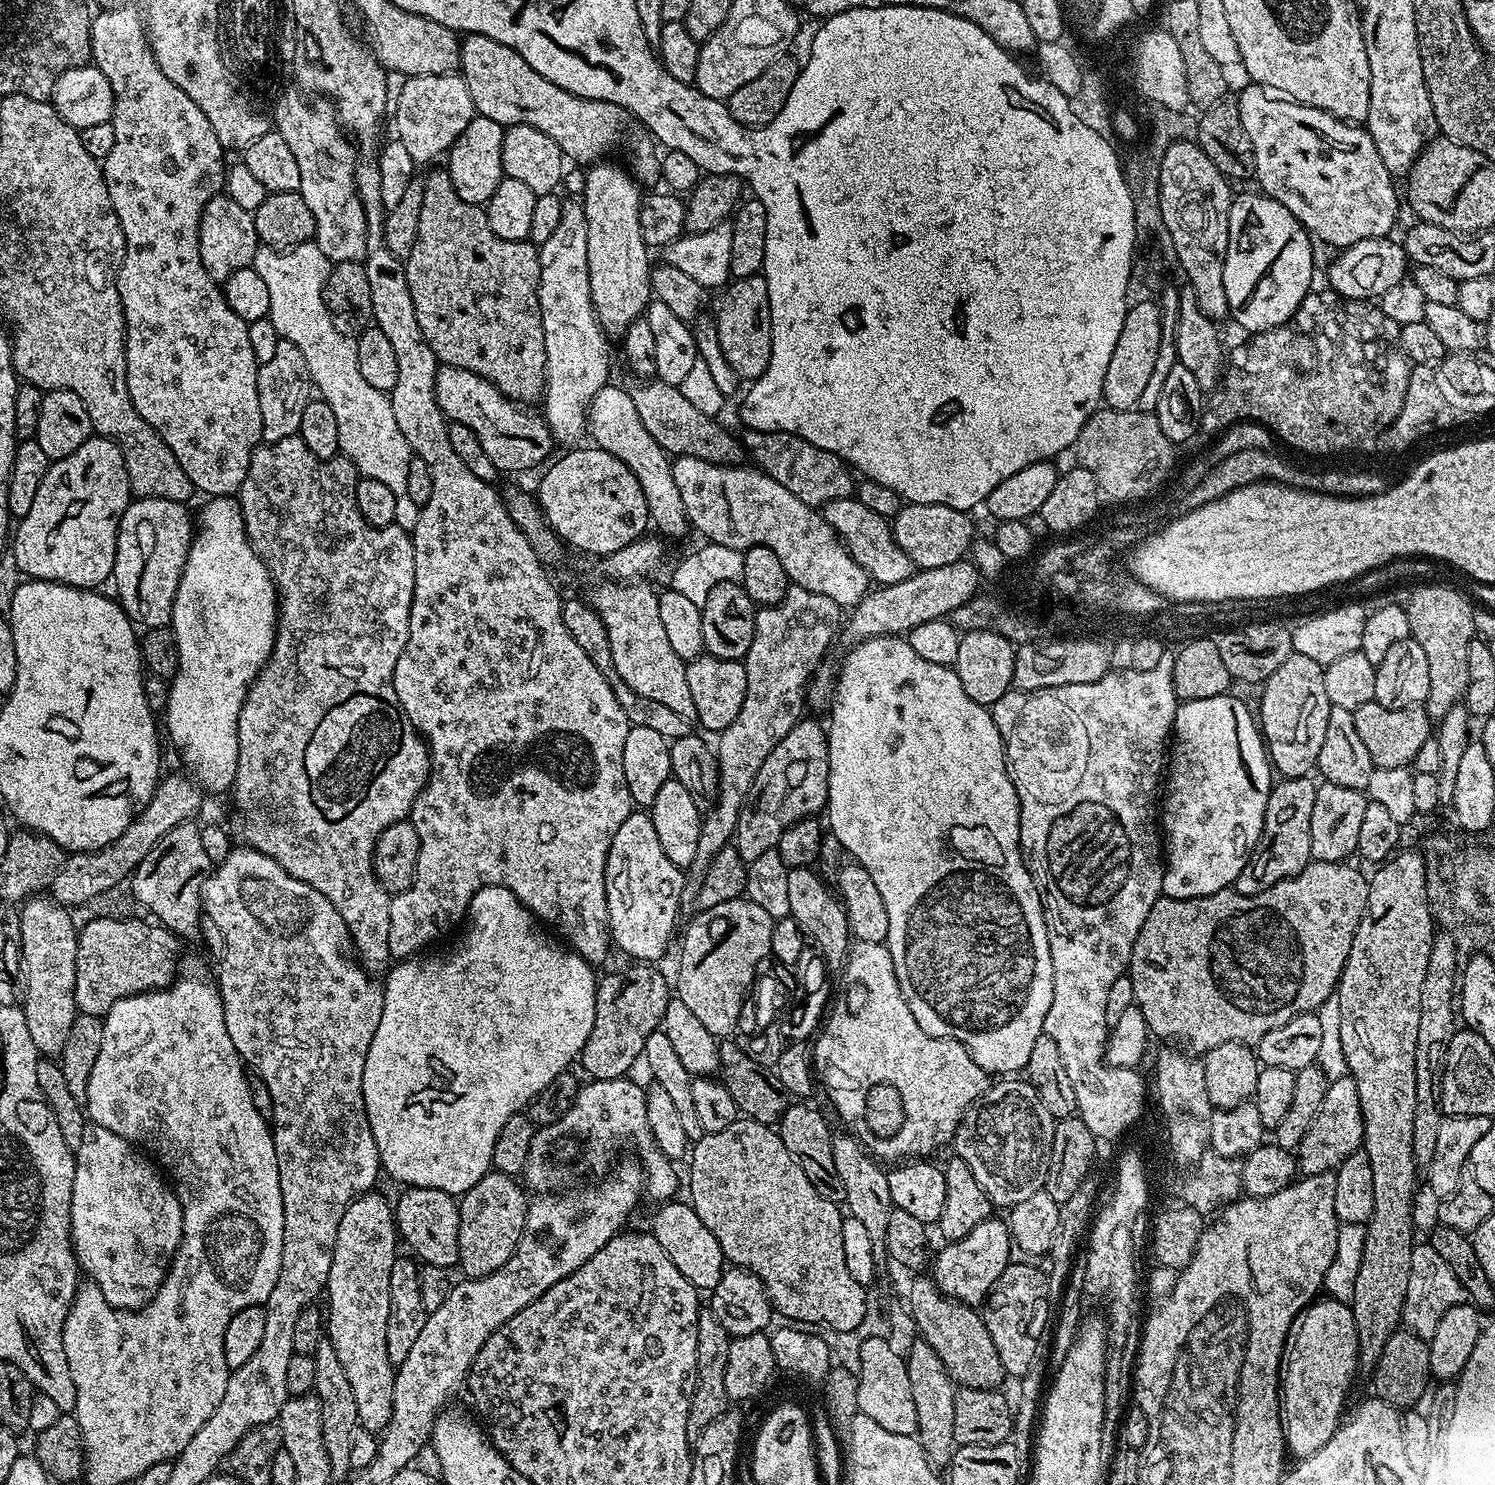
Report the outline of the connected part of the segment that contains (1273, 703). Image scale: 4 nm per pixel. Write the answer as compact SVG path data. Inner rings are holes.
M1293 652L1286 658L1286 662L1282 662L1282 666L1278 666L1278 670L1274 670L1274 674L1270 674L1270 678L1264 681L1259 692L1258 727L1264 737L1273 769L1284 778L1309 775L1316 768L1318 750L1322 750L1322 742L1326 738L1326 722L1333 708L1330 698L1326 698L1323 667L1318 662L1314 662L1314 658L1306 658L1302 654Z

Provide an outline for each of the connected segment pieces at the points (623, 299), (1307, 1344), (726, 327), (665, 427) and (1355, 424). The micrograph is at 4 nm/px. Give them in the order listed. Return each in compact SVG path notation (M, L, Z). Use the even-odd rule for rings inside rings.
M600 162L595 166L587 169L588 174L588 190L582 197L582 203L586 218L586 230L588 231L589 238L589 278L590 278L590 296L594 302L594 310L596 311L596 317L600 323L601 328L609 337L617 338L623 337L628 331L628 327L635 321L641 319L645 315L646 305L653 299L652 294L652 281L646 278L646 268L644 272L644 252L646 253L646 245L642 238L642 226L638 223L638 196L636 200L636 187L638 187L637 181L630 175L629 169L624 168L611 168L608 162Z
M1317 1298L1312 1301L1306 1308L1301 1308L1300 1313L1292 1319L1292 1325L1288 1331L1288 1340L1284 1344L1284 1359L1282 1361L1282 1391L1280 1393L1280 1411L1284 1421L1284 1443L1289 1453L1293 1452L1293 1457L1303 1458L1314 1454L1318 1450L1322 1450L1322 1446L1326 1446L1326 1442L1330 1442L1330 1438L1336 1432L1342 1423L1342 1417L1345 1415L1346 1407L1344 1402L1348 1398L1348 1391L1352 1388L1352 1379L1358 1376L1358 1365L1360 1355L1358 1354L1358 1330L1354 1326L1354 1314L1349 1305L1343 1304L1341 1300L1333 1300L1331 1298Z
M757 274L735 279L725 291L726 298L715 313L716 333L723 357L743 381L756 380L765 372L772 357L773 330L770 322L770 298L766 278Z
M655 378L649 381L636 380L632 383L634 384L630 384L627 389L638 416L650 436L668 455L688 456L720 465L734 466L743 461L741 458L744 458L744 451L739 437L720 426L717 419L695 409L677 385L664 383Z
M1321 294L1319 296L1312 296L1308 295L1305 298L1303 304L1301 304L1300 308L1294 313L1289 320L1287 320L1284 324L1280 325L1279 328L1270 331L1270 332L1257 332L1255 334L1249 335L1247 337L1248 341L1245 342L1241 348L1236 348L1231 350L1230 355L1227 357L1226 360L1226 371L1222 377L1222 387L1211 393L1210 399L1204 405L1204 411L1200 413L1200 432L1206 434L1206 432L1216 432L1215 434L1223 433L1225 430L1232 427L1234 424L1238 424L1241 422L1255 422L1257 425L1263 426L1268 429L1269 432L1272 433L1273 436L1276 437L1277 441L1281 445L1287 446L1289 444L1291 451L1296 454L1303 454L1305 457L1308 458L1332 458L1328 456L1332 456L1335 452L1348 452L1351 448L1356 448L1359 444L1364 444L1367 442L1371 436L1379 437L1381 433L1388 429L1388 427L1393 424L1393 422L1398 418L1398 414L1402 410L1402 406L1406 402L1406 386L1408 385L1408 374L1410 371L1410 361L1407 356L1400 350L1399 347L1393 346L1392 349L1388 349L1388 335L1393 335L1394 328L1393 325L1389 322L1386 317L1380 312L1379 307L1373 306L1371 303L1368 302L1353 302L1351 300L1346 300L1343 298L1331 298L1332 300L1327 300L1327 295Z

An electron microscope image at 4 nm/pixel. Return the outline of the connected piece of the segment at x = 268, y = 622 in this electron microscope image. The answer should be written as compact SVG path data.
M214 496L207 501L208 505L201 510L200 516L198 512L198 519L194 524L194 535L192 538L192 545L188 551L188 557L186 558L186 566L182 570L182 578L178 582L178 594L174 598L174 610L172 611L172 623L170 625L172 633L176 636L176 641L178 642L178 670L176 671L175 676L172 677L169 686L168 686L168 707L164 709L162 713L162 720L164 719L168 723L168 736L172 739L172 744L174 747L180 751L180 756L189 764L192 769L190 769L190 775L197 784L200 785L201 789L205 793L211 794L211 792L224 792L227 793L231 789L232 784L236 780L236 771L238 770L238 714L242 710L244 705L244 699L248 697L248 688L250 685L256 681L256 676L264 668L264 663L270 658L272 653L272 647L276 641L276 618L278 615L278 593L276 591L276 583L272 581L272 576L268 572L267 566L262 562L260 555L254 550L254 546L249 542L248 535L246 534L246 526L244 525L244 515L240 509L239 503L232 496Z

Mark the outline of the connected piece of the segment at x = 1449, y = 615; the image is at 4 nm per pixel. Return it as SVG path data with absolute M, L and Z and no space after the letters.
M1425 582L1413 587L1406 601L1410 636L1422 646L1430 666L1430 692L1426 711L1433 721L1439 722L1452 707L1461 701L1468 685L1466 650L1477 635L1473 601L1456 588L1447 588L1441 582Z

